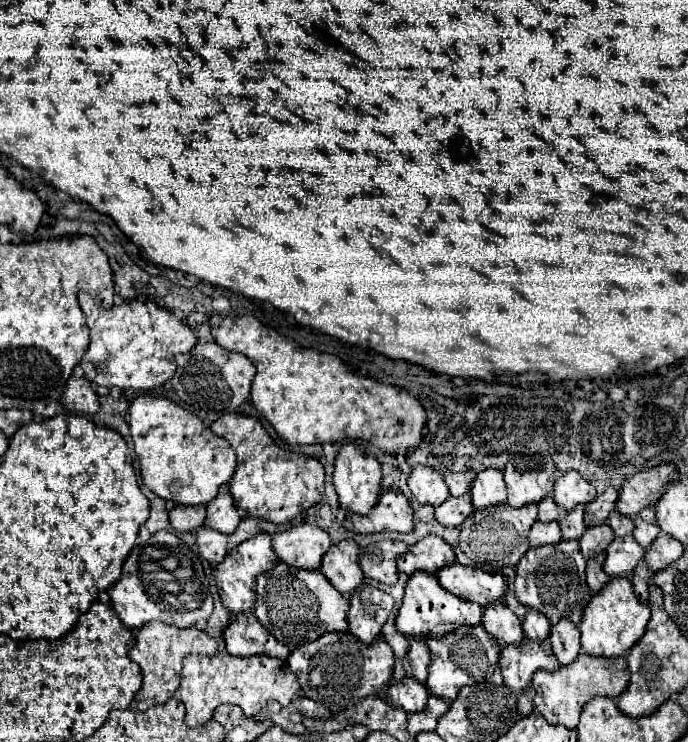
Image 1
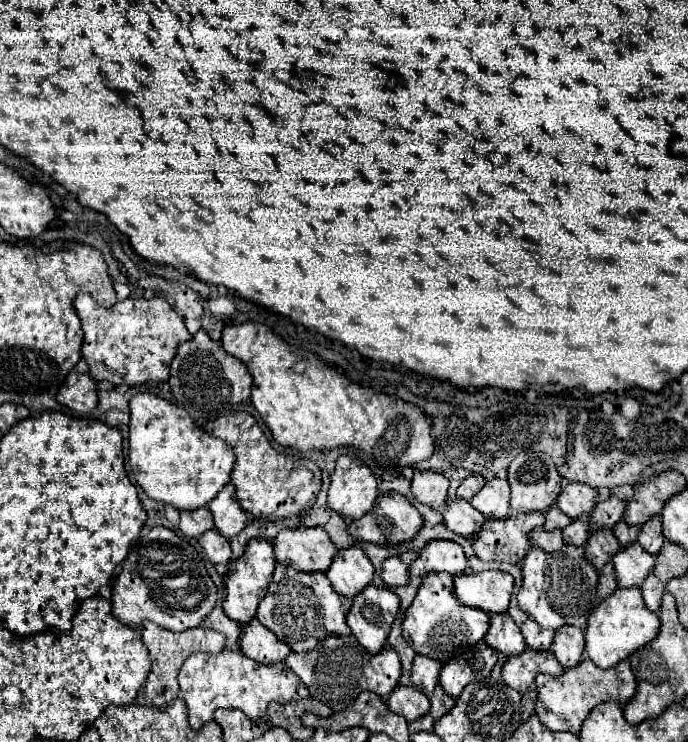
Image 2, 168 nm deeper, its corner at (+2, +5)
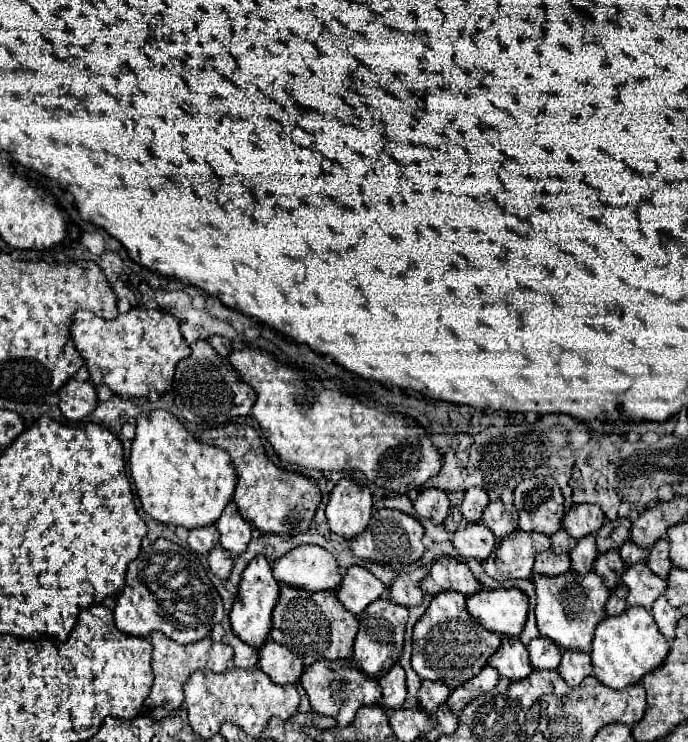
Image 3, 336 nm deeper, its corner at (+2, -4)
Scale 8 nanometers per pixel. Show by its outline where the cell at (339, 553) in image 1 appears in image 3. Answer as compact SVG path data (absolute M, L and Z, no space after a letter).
M352 566L346 570L340 588L336 590L338 600L352 614L360 614L370 602L378 600L384 594L386 586L366 568Z

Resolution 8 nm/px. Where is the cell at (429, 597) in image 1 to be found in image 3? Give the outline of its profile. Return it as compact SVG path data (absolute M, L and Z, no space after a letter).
M456 592L436 594L426 614L416 622L412 634L412 668L422 680L444 682L450 688L472 680L500 648L500 634L492 634L466 610L466 598Z

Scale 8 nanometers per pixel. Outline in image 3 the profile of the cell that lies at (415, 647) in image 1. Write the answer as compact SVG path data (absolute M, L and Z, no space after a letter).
M422 682L418 700L428 714L434 714L438 706L448 700L448 694L450 694L450 688L444 686L444 682Z

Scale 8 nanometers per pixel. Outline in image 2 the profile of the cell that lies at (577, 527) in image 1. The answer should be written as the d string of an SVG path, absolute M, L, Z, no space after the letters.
M588 515L578 517L576 521L572 521L570 525L566 525L566 529L562 531L562 537L566 543L572 545L584 545L588 539Z

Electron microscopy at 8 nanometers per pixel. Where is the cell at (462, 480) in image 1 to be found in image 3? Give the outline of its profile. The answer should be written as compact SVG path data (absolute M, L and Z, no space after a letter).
M468 488L464 492L464 502L460 506L460 512L464 514L464 518L468 522L480 522L484 506L488 506L488 502L490 502L490 498L488 498L486 490L482 490L482 488Z

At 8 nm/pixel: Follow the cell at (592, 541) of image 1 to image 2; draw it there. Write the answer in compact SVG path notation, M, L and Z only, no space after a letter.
M600 529L590 533L584 545L584 555L596 569L602 569L604 563L610 561L618 549L620 549L620 543L612 535L612 529Z

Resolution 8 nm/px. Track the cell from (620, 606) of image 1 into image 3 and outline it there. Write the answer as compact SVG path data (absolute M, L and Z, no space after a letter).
M628 608L620 616L604 618L594 632L592 640L592 666L594 676L608 688L626 688L638 684L644 674L660 668L670 652L670 642L660 634L652 614L646 608Z

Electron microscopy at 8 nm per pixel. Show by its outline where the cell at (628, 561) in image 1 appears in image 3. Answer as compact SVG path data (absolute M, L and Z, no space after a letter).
M644 562L628 566L624 576L622 576L622 582L630 588L626 604L628 606L642 606L648 610L652 608L652 602L660 594L664 594L666 586L668 586L666 580L652 574L652 570Z

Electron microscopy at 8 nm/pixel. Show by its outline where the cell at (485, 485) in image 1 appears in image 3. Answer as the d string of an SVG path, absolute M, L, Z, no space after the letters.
M500 500L490 502L484 510L482 522L494 532L494 536L498 540L504 540L506 536L510 536L516 528L516 508L512 504L504 504Z

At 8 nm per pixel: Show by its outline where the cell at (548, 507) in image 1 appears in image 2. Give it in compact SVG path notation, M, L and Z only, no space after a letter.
M552 507L548 509L546 515L546 523L544 523L544 529L546 531L554 531L554 529L564 529L568 525L568 521L572 521L566 513L562 513L558 507Z

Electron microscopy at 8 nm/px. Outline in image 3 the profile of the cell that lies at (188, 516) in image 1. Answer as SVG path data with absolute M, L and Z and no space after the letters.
M204 526L204 528L196 528L196 530L190 530L190 536L188 536L188 546L198 552L198 554L208 554L216 544L218 544L220 536L218 536L218 530L216 526Z

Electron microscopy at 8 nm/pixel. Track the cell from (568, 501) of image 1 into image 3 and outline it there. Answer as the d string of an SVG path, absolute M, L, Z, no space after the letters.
M578 504L572 506L564 516L564 530L572 534L572 538L580 540L588 534L596 534L604 524L604 512L594 504Z

